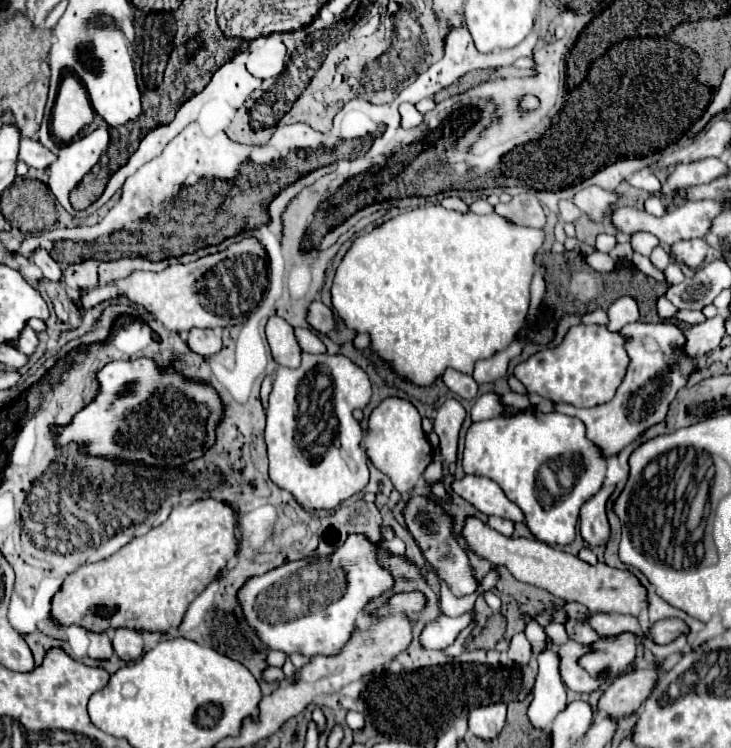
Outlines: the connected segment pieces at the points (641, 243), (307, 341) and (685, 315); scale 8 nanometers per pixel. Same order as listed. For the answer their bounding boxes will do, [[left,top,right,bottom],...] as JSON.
[[632,232,658,256],[296,328,326,354],[678,310,706,324]]

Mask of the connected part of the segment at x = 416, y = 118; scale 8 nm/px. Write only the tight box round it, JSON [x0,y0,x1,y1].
[400,104,424,128]

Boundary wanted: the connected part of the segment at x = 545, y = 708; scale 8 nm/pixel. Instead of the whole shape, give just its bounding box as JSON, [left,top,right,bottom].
[528,642,566,732]

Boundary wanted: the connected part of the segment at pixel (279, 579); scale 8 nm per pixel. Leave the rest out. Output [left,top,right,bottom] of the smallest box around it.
[238,534,405,658]

